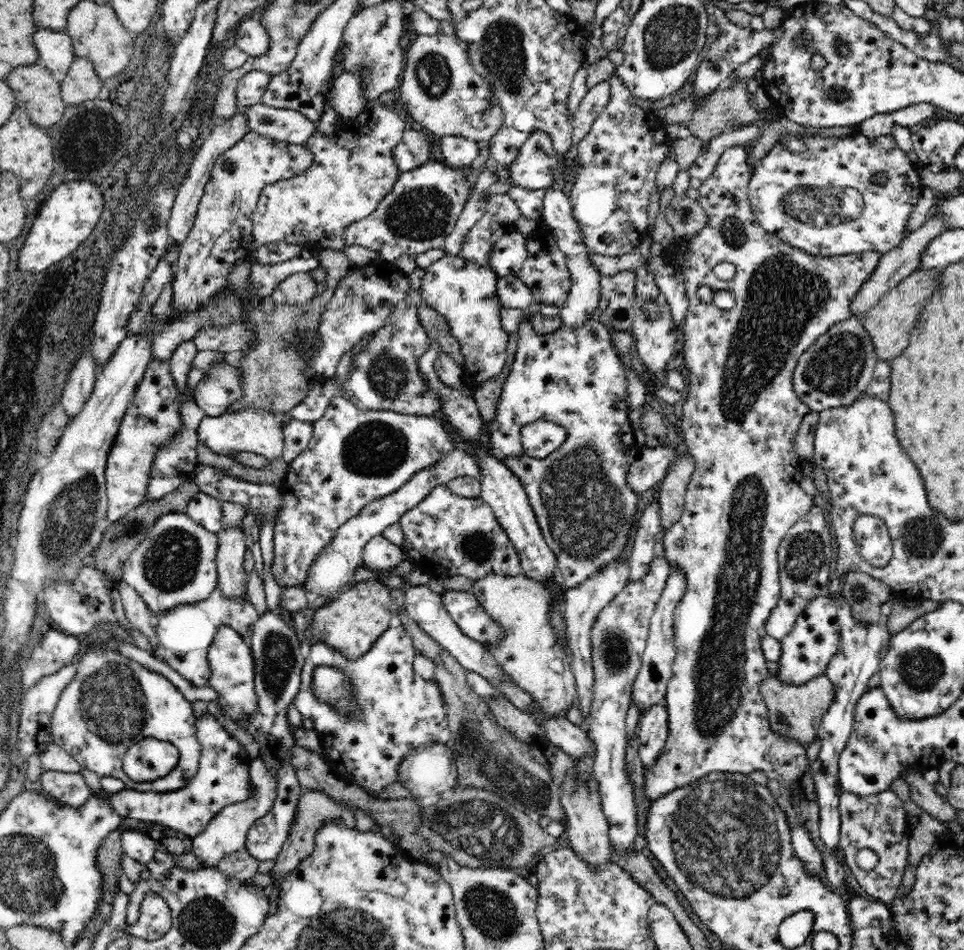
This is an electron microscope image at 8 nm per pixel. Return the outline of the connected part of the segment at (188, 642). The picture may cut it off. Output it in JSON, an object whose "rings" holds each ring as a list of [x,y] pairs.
{"rings":[[[123,580],[119,581],[118,591],[132,629],[138,629],[148,637],[152,645],[151,655],[168,663],[170,668],[179,672],[182,678],[194,686],[208,686],[208,648],[212,645],[220,626],[230,626],[240,637],[248,640],[252,634],[252,626],[256,624],[259,616],[247,596],[244,600],[236,602],[226,598],[219,586],[214,588],[214,592],[206,600],[180,605],[163,612],[152,612],[144,599]]]}

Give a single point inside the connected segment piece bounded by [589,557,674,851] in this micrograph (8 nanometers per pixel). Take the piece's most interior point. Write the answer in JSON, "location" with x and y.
{"location":[619,635]}

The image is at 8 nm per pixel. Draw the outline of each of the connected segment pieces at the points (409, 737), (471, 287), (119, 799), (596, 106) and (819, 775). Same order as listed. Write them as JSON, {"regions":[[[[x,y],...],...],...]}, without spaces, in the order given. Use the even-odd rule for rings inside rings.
{"regions":[[[[399,623],[390,625],[388,630],[380,634],[380,638],[376,638],[372,648],[356,660],[344,657],[340,651],[328,647],[322,641],[306,647],[301,685],[293,703],[302,716],[310,718],[314,723],[313,728],[321,738],[324,760],[328,763],[329,770],[339,779],[380,794],[388,784],[397,782],[398,766],[406,754],[412,754],[425,743],[439,742],[440,732],[447,726],[445,698],[436,680],[424,680],[414,670],[414,659],[418,653],[414,641]],[[319,666],[331,666],[344,673],[345,682],[350,681],[352,697],[356,697],[356,712],[335,710],[335,706],[320,702],[319,698],[314,696],[312,675]]],[[[450,255],[427,266],[422,278],[421,298],[448,321],[449,334],[459,343],[465,359],[463,382],[471,391],[500,374],[506,364],[509,334],[502,329],[500,322],[497,279],[496,273],[488,266]]],[[[202,710],[194,724],[202,750],[196,776],[184,788],[164,792],[129,788],[107,792],[101,788],[93,793],[93,796],[100,797],[100,800],[112,805],[112,809],[116,810],[121,818],[134,818],[169,827],[186,835],[188,841],[200,835],[218,810],[222,810],[229,803],[244,802],[248,798],[248,768],[252,759],[246,755],[242,744],[226,731],[216,716]]],[[[601,81],[587,90],[574,114],[574,122],[572,122],[572,142],[574,144],[580,142],[589,133],[594,120],[598,118],[600,111],[604,110],[610,97],[611,92],[607,81]]],[[[844,597],[834,598],[833,604],[837,606],[837,622],[840,625],[840,652],[826,666],[826,675],[834,684],[836,692],[830,708],[823,716],[820,728],[818,728],[821,748],[817,758],[812,763],[812,776],[819,806],[820,837],[822,837],[832,854],[835,850],[839,850],[838,844],[840,844],[842,824],[840,821],[839,798],[843,788],[839,783],[839,756],[848,742],[853,727],[853,713],[856,703],[865,693],[864,690],[867,687],[868,680],[877,672],[882,648],[888,648],[891,640],[885,619],[879,625],[861,624],[855,622],[852,609],[850,609],[848,601]]]]}

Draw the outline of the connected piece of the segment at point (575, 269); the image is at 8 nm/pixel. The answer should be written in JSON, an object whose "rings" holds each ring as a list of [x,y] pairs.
{"rings":[[[550,187],[546,190],[546,196],[542,198],[542,217],[543,224],[546,224],[552,239],[556,241],[558,248],[567,258],[567,267],[571,276],[571,288],[569,295],[563,306],[560,308],[560,320],[564,325],[572,328],[580,328],[588,321],[596,318],[595,310],[600,302],[600,280],[601,274],[596,265],[592,265],[590,252],[584,246],[581,240],[580,231],[577,230],[576,219],[572,217],[572,203],[566,194],[566,191],[557,191]]]}

